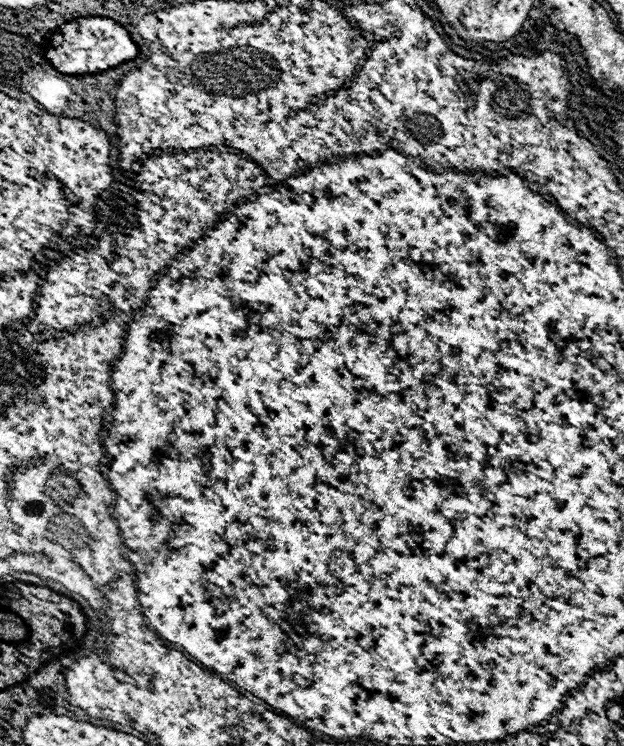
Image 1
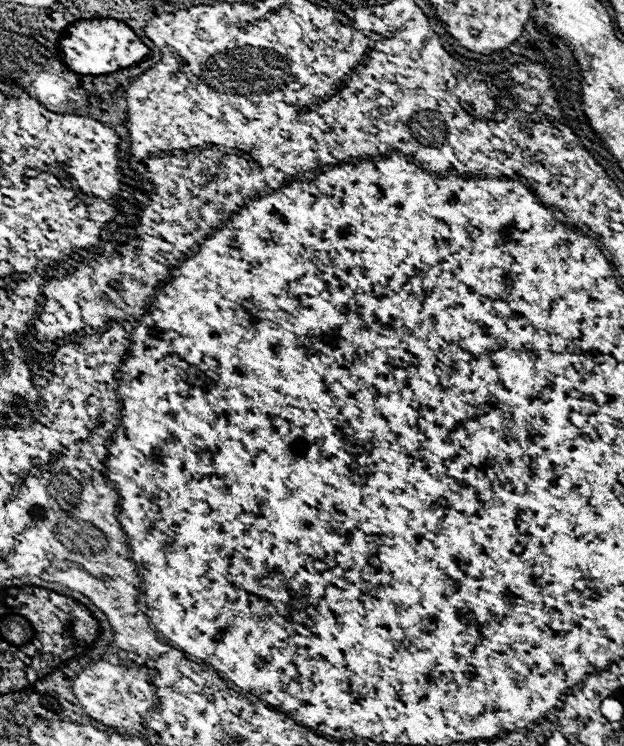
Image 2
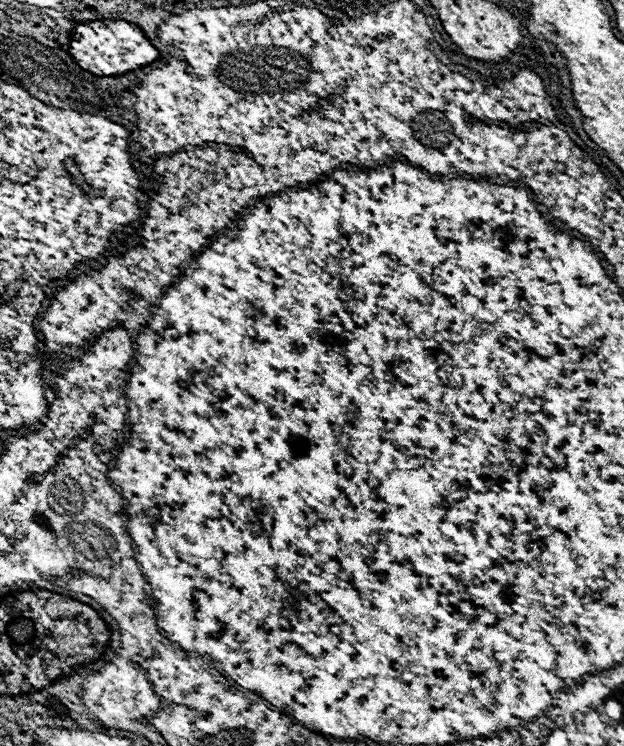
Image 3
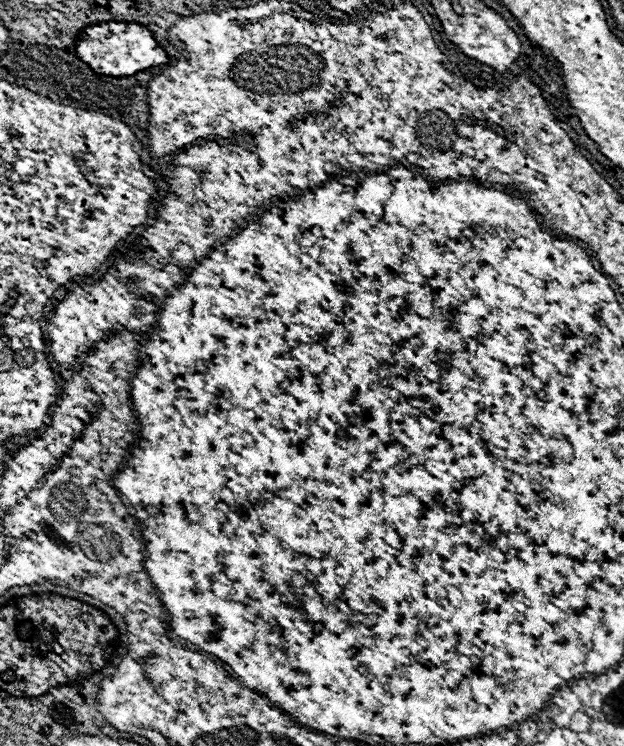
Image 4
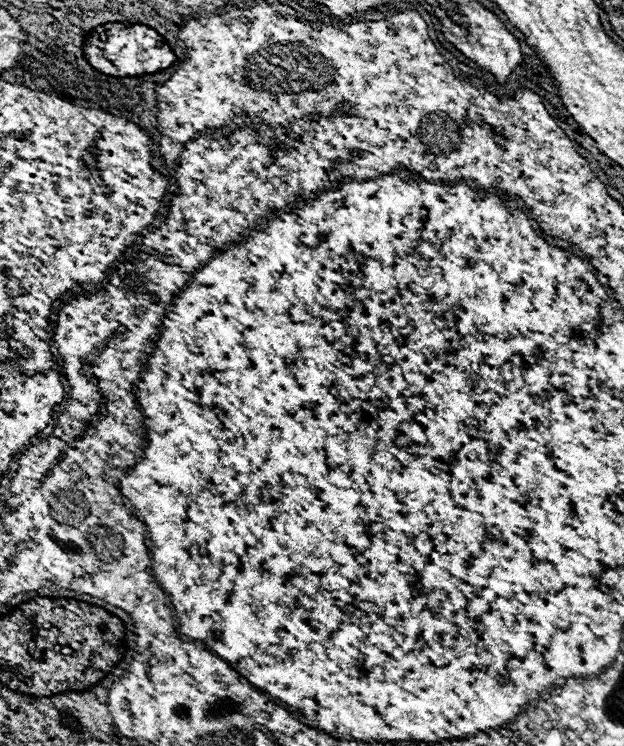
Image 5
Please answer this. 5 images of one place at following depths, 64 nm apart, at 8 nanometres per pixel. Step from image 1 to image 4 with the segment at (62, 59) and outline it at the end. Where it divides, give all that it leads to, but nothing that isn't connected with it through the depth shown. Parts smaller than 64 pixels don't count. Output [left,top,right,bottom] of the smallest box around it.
[74,22,168,78]

